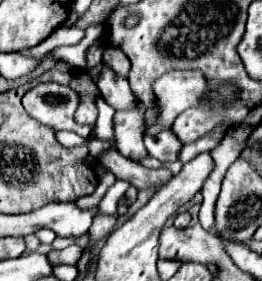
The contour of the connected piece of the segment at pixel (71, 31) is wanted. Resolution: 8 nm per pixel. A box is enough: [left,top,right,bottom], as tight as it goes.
[20,26,84,58]

